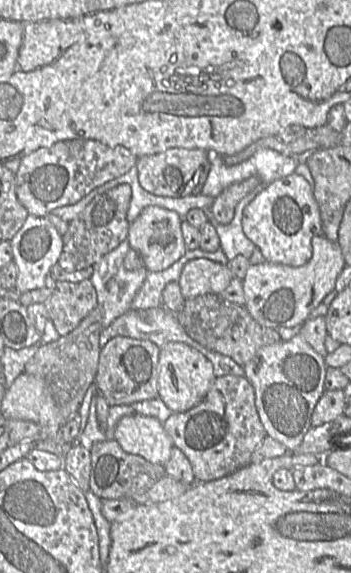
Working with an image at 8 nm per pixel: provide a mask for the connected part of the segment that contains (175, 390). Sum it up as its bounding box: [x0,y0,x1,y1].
[158,342,216,412]

